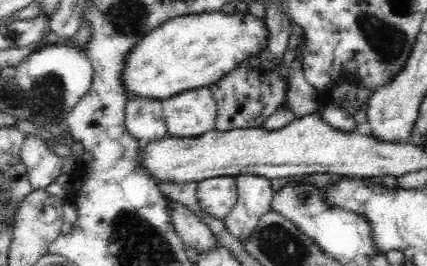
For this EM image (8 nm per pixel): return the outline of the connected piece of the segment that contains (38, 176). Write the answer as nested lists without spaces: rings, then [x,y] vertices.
[[[32,133],[25,134],[20,148],[20,162],[24,163],[31,187],[45,190],[62,173],[64,161],[46,146],[45,140]]]

